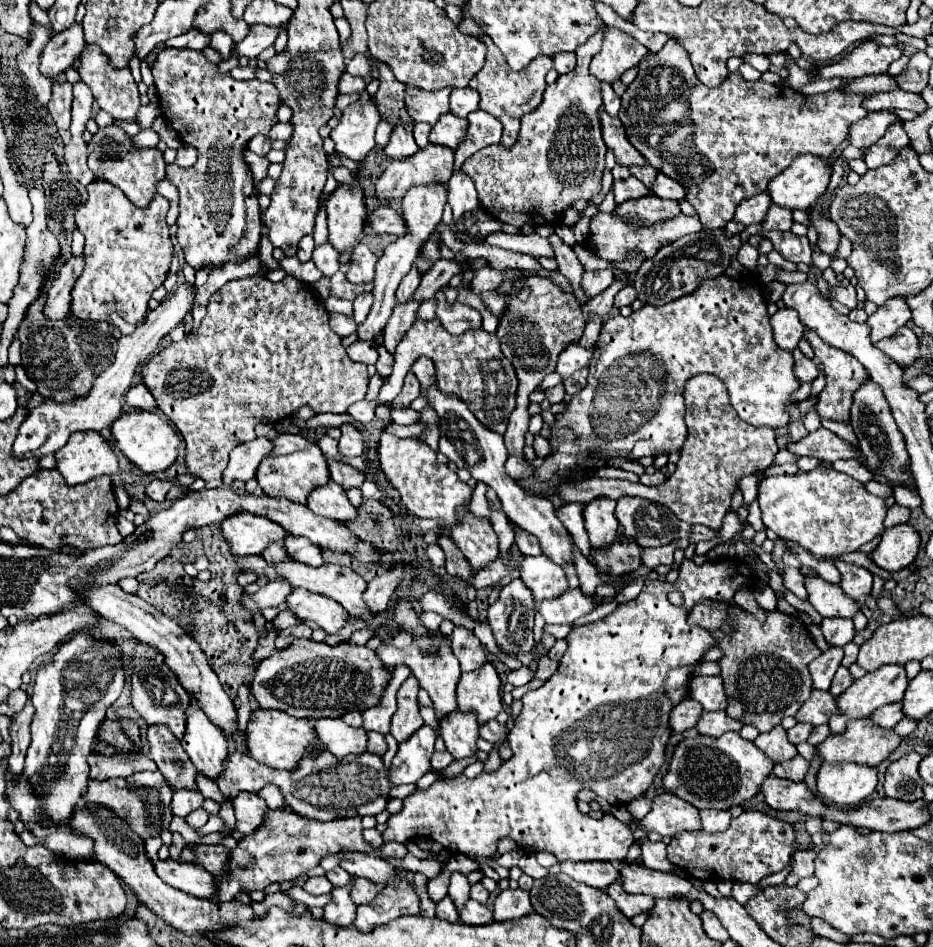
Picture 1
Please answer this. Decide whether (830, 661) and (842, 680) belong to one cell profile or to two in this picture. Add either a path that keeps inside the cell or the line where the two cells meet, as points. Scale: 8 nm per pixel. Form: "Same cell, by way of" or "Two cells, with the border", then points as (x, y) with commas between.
Two cells, with the border (829, 691), (832, 684), (832, 679), (834, 678), (836, 671), (841, 666)

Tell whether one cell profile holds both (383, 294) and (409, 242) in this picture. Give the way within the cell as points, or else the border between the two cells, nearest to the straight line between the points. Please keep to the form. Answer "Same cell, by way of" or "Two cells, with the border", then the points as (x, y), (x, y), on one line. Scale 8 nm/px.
Same cell, by way of (380, 292), (388, 267)

